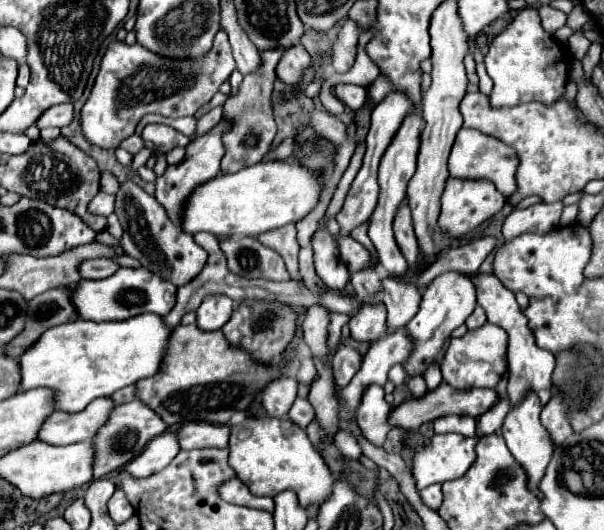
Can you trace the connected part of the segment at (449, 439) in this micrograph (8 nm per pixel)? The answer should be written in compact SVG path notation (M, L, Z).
M436 434L434 438L430 438L430 442L424 446L424 450L414 454L414 478L416 478L416 486L418 490L436 484L436 482L446 482L446 480L456 480L460 476L466 474L466 470L472 466L472 462L476 460L476 452L474 446L478 444L478 436L462 436L462 434Z

